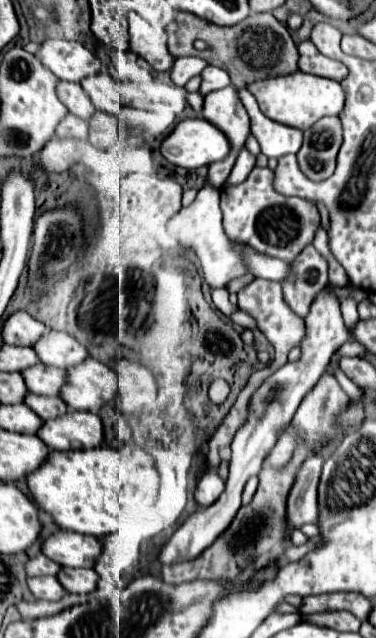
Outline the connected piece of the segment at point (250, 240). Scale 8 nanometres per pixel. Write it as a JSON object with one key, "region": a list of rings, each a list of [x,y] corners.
{"region":[[[254,167],[246,181],[238,185],[226,183],[222,187],[220,207],[224,213],[224,231],[236,243],[250,245],[258,253],[292,263],[304,245],[312,243],[314,231],[320,225],[320,213],[312,201],[280,195],[272,181],[274,173],[268,167]]]}

